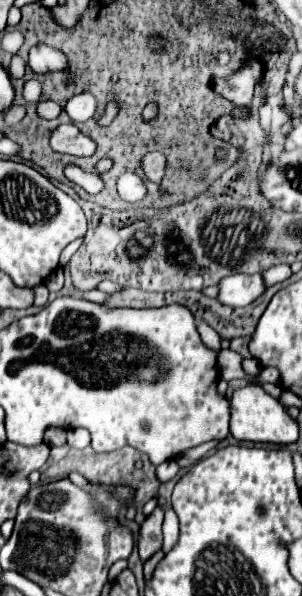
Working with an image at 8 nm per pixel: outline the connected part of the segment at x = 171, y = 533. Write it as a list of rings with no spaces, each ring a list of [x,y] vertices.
[[[166,510],[166,518],[164,518],[164,552],[170,552],[172,546],[176,544],[178,538],[178,516],[174,514],[174,510]]]

